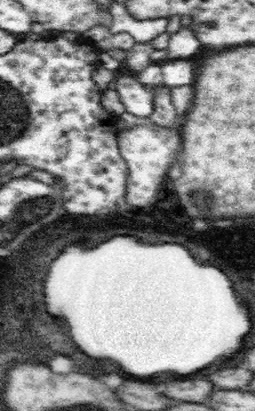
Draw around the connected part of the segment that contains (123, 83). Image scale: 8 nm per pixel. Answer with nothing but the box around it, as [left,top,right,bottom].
[116,75,156,117]

